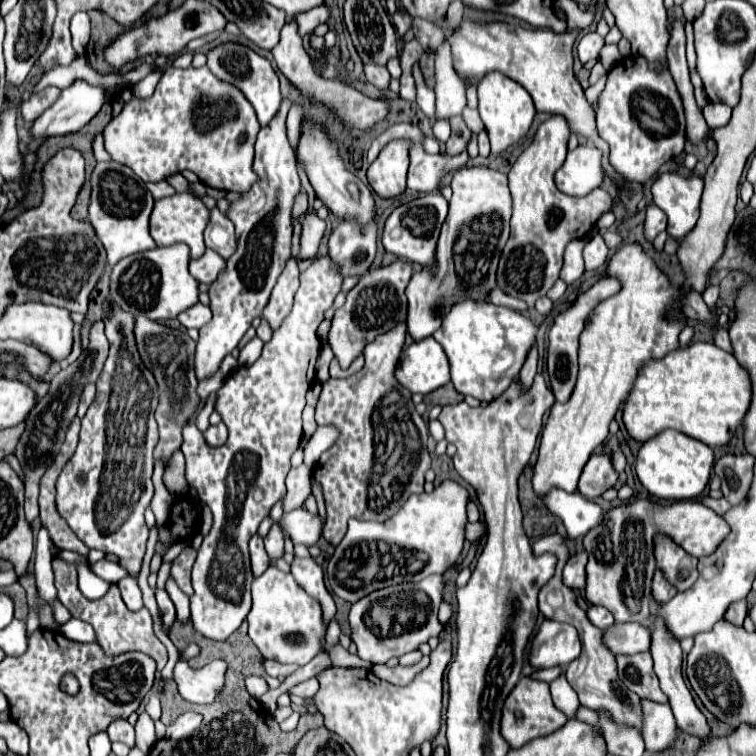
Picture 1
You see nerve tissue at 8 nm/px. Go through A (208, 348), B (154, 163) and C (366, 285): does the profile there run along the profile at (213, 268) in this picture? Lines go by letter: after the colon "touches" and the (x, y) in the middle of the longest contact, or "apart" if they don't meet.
A: touches (220, 273)
B: apart
C: apart

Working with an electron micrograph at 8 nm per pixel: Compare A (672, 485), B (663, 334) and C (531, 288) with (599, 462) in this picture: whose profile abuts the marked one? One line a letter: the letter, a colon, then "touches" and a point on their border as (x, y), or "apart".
A: apart
B: touches (583, 468)
C: apart

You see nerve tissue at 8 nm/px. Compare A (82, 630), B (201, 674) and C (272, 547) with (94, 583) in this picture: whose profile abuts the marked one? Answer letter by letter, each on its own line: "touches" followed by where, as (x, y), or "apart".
A: apart
B: apart
C: apart

